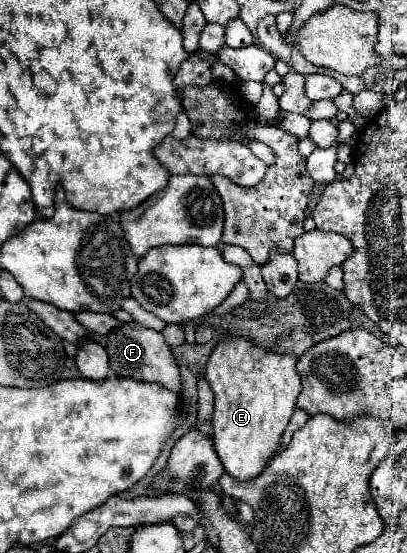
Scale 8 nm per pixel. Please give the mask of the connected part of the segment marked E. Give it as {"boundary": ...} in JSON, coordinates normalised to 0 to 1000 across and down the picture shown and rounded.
{"boundary":[[[550,609],[526,638],[516,642],[516,656],[506,660],[506,689],[526,707],[526,808],[555,848],[555,855],[585,870],[629,866],[663,837],[663,830],[683,816],[683,801],[693,783],[727,740],[727,718],[737,714],[737,678],[727,675],[722,642],[668,642],[604,620],[595,609]]]}

